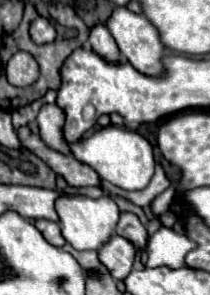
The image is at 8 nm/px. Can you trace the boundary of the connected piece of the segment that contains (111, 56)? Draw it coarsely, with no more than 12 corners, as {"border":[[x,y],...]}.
{"border":[[104,24],[88,38],[92,50],[108,62],[120,62],[118,46]]}

